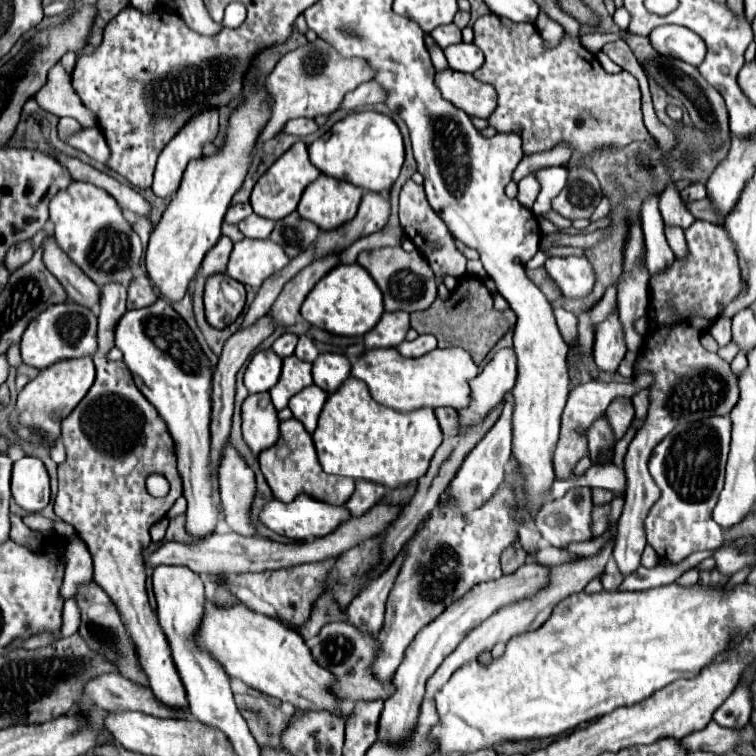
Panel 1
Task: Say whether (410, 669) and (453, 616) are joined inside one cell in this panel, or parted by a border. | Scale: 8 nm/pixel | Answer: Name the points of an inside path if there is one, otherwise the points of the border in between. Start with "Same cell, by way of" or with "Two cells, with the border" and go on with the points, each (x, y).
Same cell, by way of (433, 637)

